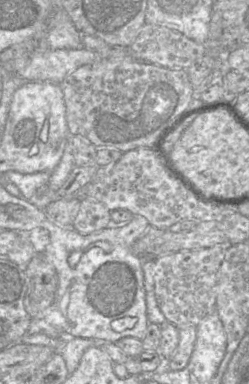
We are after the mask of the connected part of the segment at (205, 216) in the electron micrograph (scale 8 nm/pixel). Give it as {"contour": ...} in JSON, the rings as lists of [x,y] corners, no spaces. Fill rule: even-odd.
{"contour":[[[136,148],[124,152],[118,161],[98,167],[93,179],[77,192],[83,192],[83,197],[102,203],[110,211],[126,209],[134,215],[143,216],[147,219],[151,227],[159,229],[169,229],[182,220],[197,222],[209,220],[220,221],[225,213],[227,213],[226,208],[198,201],[180,182],[170,177],[152,148]]]}

